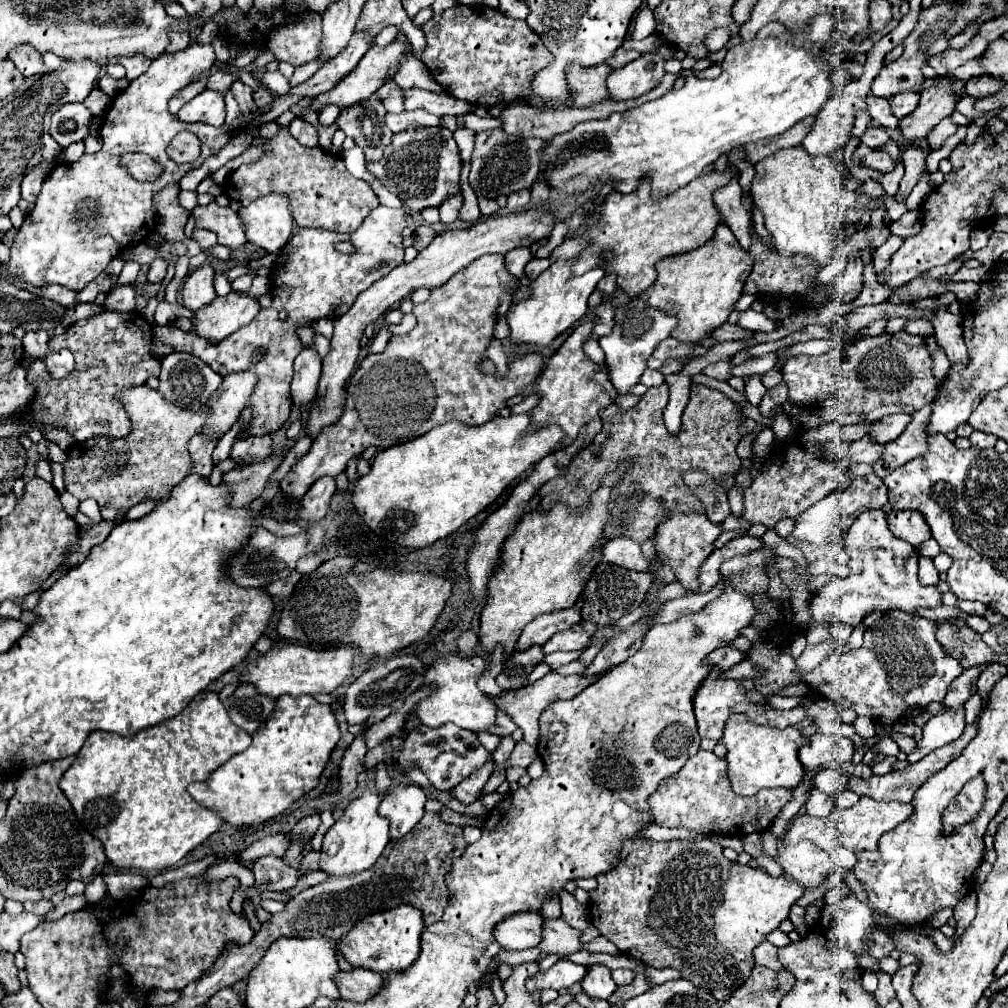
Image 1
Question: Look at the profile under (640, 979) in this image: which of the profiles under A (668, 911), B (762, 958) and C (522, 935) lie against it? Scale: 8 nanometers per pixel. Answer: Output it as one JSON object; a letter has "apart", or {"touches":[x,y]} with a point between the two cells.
{"A":{"touches":[628,956]},"B":"apart","C":"apart"}

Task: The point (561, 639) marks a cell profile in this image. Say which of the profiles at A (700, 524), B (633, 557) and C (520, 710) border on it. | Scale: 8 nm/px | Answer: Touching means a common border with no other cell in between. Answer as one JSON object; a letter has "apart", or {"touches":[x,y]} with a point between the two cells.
{"A":"apart","B":"apart","C":"apart"}

